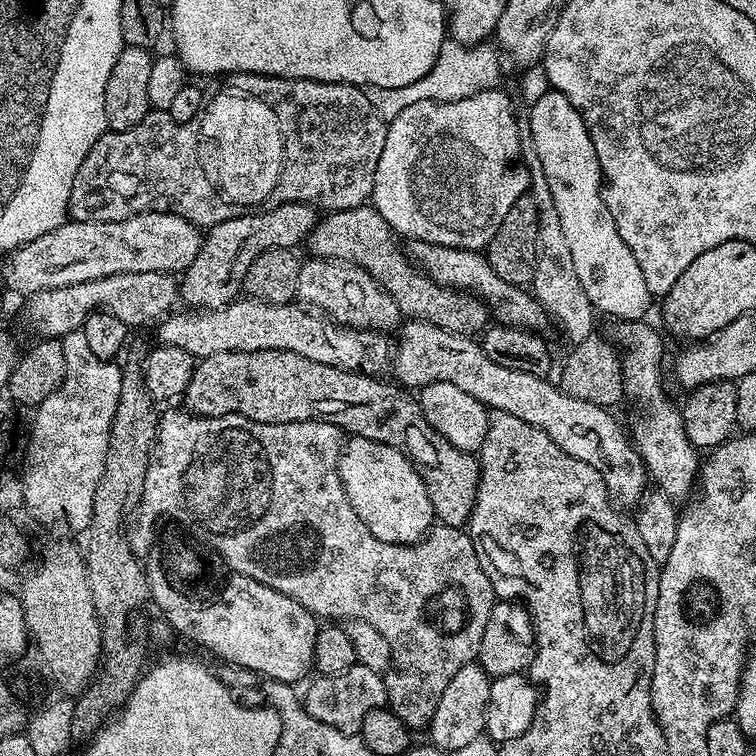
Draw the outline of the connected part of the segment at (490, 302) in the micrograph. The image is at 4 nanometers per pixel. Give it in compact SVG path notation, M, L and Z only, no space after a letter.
M413 239L409 244L412 245L407 245L407 255L412 257L434 283L442 285L443 288L454 288L457 292L467 292L470 296L478 297L488 305L499 323L509 324L511 328L544 330L548 320L550 321L549 313L544 311L543 305L527 287L511 284L498 278L498 274L494 274L488 257L483 251L451 248L432 244L429 240Z

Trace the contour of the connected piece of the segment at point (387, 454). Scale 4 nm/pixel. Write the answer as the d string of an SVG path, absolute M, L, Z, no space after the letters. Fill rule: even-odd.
M352 436L345 443L343 452L338 457L340 477L344 483L344 494L354 506L358 518L382 542L391 544L419 544L434 527L434 513L428 487L420 477L420 468L408 459L399 448L392 448L382 442L367 440L361 436Z

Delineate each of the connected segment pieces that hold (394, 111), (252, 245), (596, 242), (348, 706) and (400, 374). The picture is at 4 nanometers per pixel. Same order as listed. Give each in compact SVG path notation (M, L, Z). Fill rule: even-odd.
M445 39L444 46L434 66L422 78L418 78L418 82L410 82L410 86L402 86L401 88L383 88L382 86L370 86L364 88L366 98L370 98L370 106L374 106L374 110L378 110L378 114L387 122L398 118L398 114L402 114L402 110L406 110L406 106L414 106L414 102L426 102L427 100L437 100L438 102L454 102L462 98L470 98L479 92L487 92L495 89L496 84L500 80L500 60L502 64L502 56L499 51L491 43L483 44L459 44L456 40Z
M283 204L274 210L266 210L265 212L251 212L245 216L238 218L230 218L221 224L215 224L213 228L207 229L206 235L203 237L198 252L198 258L194 258L194 262L190 262L190 266L182 274L182 279L178 284L178 292L189 309L192 310L211 310L213 308L225 308L231 304L233 300L241 295L244 287L244 279L246 278L246 270L250 270L250 262L254 262L254 258L258 258L258 254L262 254L267 248L291 248L299 249L307 241L308 236L314 230L318 212L313 205L310 204Z
M555 90L531 101L530 108L532 113L526 120L526 126L534 138L534 146L538 150L546 182L550 186L550 194L554 194L554 206L558 210L558 218L562 218L562 231L570 242L574 270L578 270L578 282L582 282L586 298L590 298L597 313L605 312L606 315L613 316L613 321L644 320L652 308L654 297L646 286L646 278L642 276L642 266L638 266L638 258L634 258L630 246L626 246L626 242L622 240L622 234L618 232L618 226L614 224L614 218L604 201L604 177L594 142L590 138L580 109L572 105L566 94Z
M357 663L342 674L317 675L315 679L316 681L302 692L304 708L311 716L318 718L318 722L334 726L334 730L345 732L348 736L359 733L362 722L366 722L366 716L375 708L383 708L388 704L388 687L384 685L383 675L370 670L370 666Z
M409 319L399 332L396 349L392 352L392 372L396 375L394 380L397 385L419 390L430 382L450 382L458 386L458 390L466 390L466 394L478 398L478 402L489 409L514 414L522 418L522 422L530 422L530 426L547 432L567 456L580 456L583 452L580 448L584 448L583 455L594 458L596 467L604 476L608 494L617 505L636 506L641 503L649 487L647 484L650 484L648 470L629 433L620 429L619 422L611 416L613 413L609 409L571 396L553 381L552 385L551 379L498 366L498 362L484 353L483 343L476 341L475 344L471 335L442 330L414 319Z

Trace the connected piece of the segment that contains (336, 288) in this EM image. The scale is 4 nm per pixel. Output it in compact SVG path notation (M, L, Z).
M305 259L300 266L296 295L305 305L319 310L338 324L347 324L350 328L388 330L384 328L394 327L395 329L402 320L396 300L390 298L388 292L374 283L366 269L341 260Z

